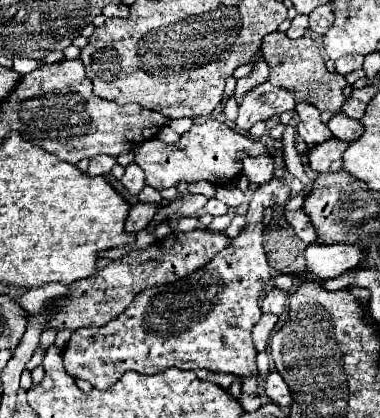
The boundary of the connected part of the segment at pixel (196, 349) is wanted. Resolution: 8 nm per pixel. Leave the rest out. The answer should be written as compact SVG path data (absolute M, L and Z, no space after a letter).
M273 177L269 183L261 185L249 199L249 207L245 213L245 225L241 227L239 235L231 241L231 247L223 249L199 271L191 273L189 277L141 291L131 307L123 311L117 319L103 327L83 327L73 331L71 339L63 347L63 361L65 371L73 379L85 379L93 387L105 391L111 387L123 373L137 371L145 375L157 375L163 373L169 367L193 371L193 369L207 369L207 371L225 371L239 377L247 375L259 375L257 363L255 363L255 345L251 339L251 329L259 323L259 301L263 297L263 289L271 283L271 267L267 263L267 253L263 249L263 211L273 205L281 205L291 195L289 185L285 185L281 179Z

